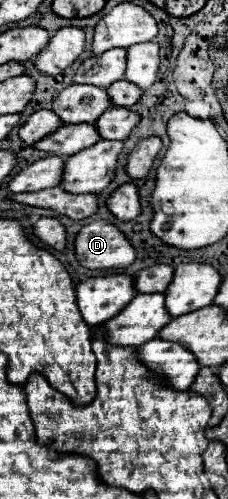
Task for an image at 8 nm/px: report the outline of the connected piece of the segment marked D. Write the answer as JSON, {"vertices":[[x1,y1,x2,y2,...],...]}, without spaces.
{"vertices":[[106,220,82,226,74,240,74,252,88,270,122,270,136,260,136,250,126,236]]}

